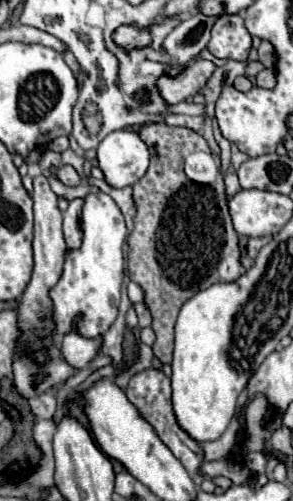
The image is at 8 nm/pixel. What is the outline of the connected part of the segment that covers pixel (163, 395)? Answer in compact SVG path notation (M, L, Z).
M145 369L141 373L135 373L129 379L129 385L125 389L127 399L139 409L139 413L153 425L153 429L157 431L159 439L169 447L169 451L183 463L183 467L187 469L187 473L193 477L197 475L199 465L203 463L203 451L199 447L199 443L195 443L175 421L173 417L173 409L171 409L171 383L169 377L159 371L159 369Z

